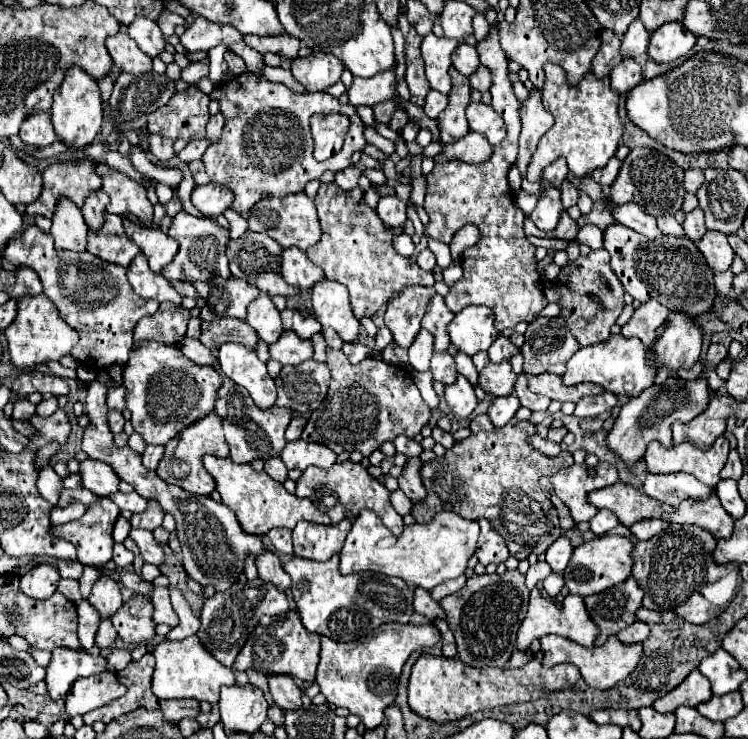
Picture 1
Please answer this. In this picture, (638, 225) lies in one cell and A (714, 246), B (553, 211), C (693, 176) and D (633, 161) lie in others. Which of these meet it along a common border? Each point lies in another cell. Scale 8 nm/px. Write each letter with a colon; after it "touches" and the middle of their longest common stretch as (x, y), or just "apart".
A: apart
B: apart
C: apart
D: touches (635, 204)

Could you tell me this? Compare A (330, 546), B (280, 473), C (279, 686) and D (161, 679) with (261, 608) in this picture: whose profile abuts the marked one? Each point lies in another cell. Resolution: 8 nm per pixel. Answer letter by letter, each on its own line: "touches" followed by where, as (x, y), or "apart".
A: apart
B: apart
C: apart
D: touches (210, 653)

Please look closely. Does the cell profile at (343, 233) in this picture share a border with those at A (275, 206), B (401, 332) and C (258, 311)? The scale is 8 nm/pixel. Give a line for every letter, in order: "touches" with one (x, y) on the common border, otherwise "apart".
A: touches (319, 224)
B: touches (407, 287)
C: apart

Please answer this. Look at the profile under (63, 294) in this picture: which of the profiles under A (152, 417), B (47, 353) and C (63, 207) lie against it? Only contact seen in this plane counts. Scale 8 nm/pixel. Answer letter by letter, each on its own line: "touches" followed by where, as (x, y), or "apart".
A: touches (129, 353)
B: touches (63, 320)
C: touches (54, 242)

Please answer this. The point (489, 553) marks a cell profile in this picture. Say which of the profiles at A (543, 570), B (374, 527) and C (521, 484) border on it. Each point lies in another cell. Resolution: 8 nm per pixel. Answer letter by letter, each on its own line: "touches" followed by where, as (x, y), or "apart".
A: apart
B: touches (478, 537)
C: touches (497, 532)

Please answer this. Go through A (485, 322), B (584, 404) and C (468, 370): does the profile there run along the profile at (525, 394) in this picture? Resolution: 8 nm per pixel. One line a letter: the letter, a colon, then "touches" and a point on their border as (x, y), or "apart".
A: apart
B: apart
C: apart

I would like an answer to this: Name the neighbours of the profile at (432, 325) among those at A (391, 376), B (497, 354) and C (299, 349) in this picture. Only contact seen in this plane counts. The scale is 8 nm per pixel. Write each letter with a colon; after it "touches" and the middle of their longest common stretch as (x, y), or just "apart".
A: apart
B: apart
C: apart

